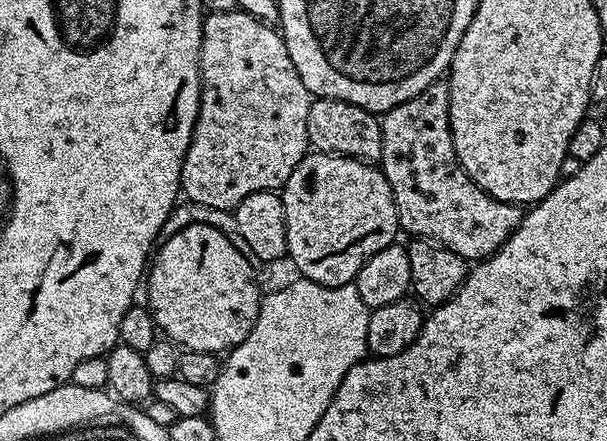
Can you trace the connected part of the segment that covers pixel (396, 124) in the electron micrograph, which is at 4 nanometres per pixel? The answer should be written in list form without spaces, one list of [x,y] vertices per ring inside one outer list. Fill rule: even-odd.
[[[437,80],[430,83],[418,96],[398,104],[383,115],[382,152],[379,165],[392,189],[394,204],[398,212],[400,229],[416,240],[427,240],[435,245],[462,256],[466,260],[483,260],[492,255],[518,228],[525,211],[517,203],[503,202],[490,196],[481,186],[474,184],[460,166],[456,149],[452,147],[452,129],[448,119],[448,84]]]

